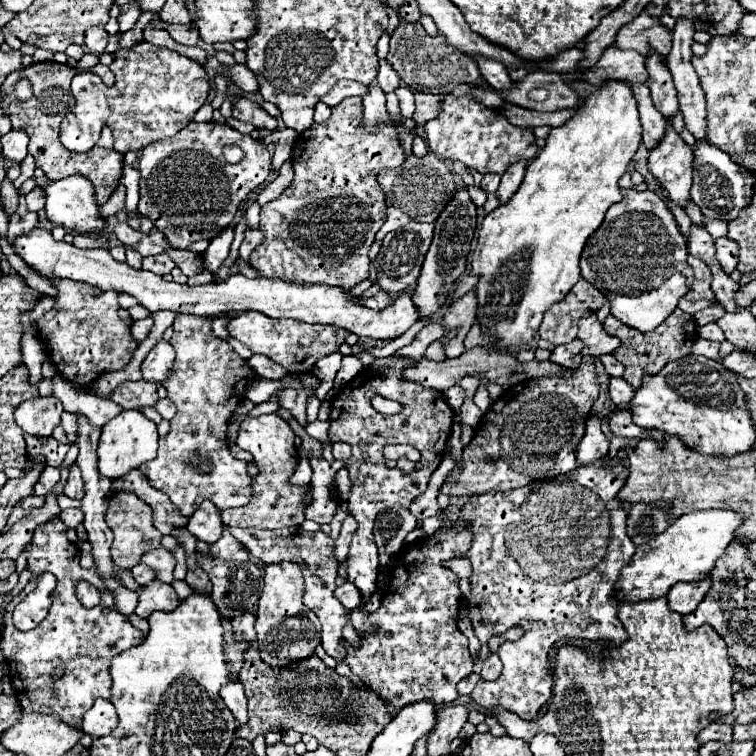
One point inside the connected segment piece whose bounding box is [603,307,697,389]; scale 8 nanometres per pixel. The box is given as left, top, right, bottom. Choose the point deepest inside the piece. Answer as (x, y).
(640, 353)

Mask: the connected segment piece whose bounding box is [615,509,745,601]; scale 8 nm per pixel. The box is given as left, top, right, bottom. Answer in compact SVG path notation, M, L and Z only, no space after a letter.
M703 509L681 515L679 519L675 519L675 523L669 525L665 533L657 535L647 545L637 547L631 563L621 571L621 579L615 585L617 599L657 599L667 595L667 591L677 581L697 581L709 575L715 561L733 541L733 535L741 521L745 521L741 513L733 513L727 509Z

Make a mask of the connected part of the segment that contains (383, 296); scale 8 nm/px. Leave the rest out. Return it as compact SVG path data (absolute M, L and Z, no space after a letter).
M379 291L379 293L375 293L369 301L363 299L363 297L359 297L359 301L361 301L363 305L371 307L371 309L383 309L383 307L387 307L387 305L393 301L393 295L385 293L385 291Z

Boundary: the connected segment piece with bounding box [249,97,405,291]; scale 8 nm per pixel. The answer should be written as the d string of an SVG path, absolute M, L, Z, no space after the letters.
M349 97L333 107L333 113L325 123L313 123L297 137L293 147L303 147L303 151L293 157L295 177L291 185L275 201L261 207L259 229L265 239L249 257L251 267L261 275L313 285L337 285L345 291L369 277L367 253L375 233L385 221L385 193L381 193L381 185L377 185L377 173L383 169L395 169L405 157L393 127L381 125L375 133L367 133L359 127L361 117L361 97Z

